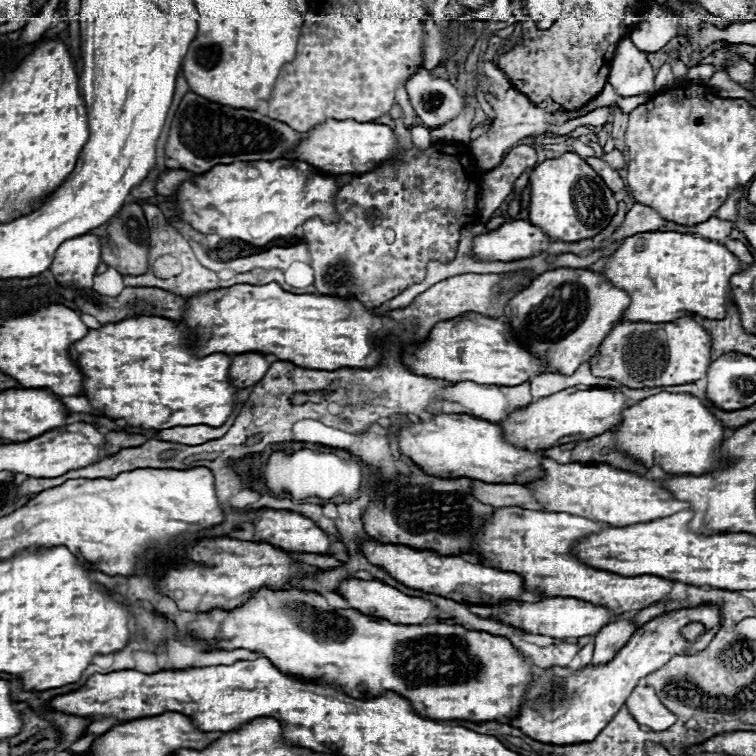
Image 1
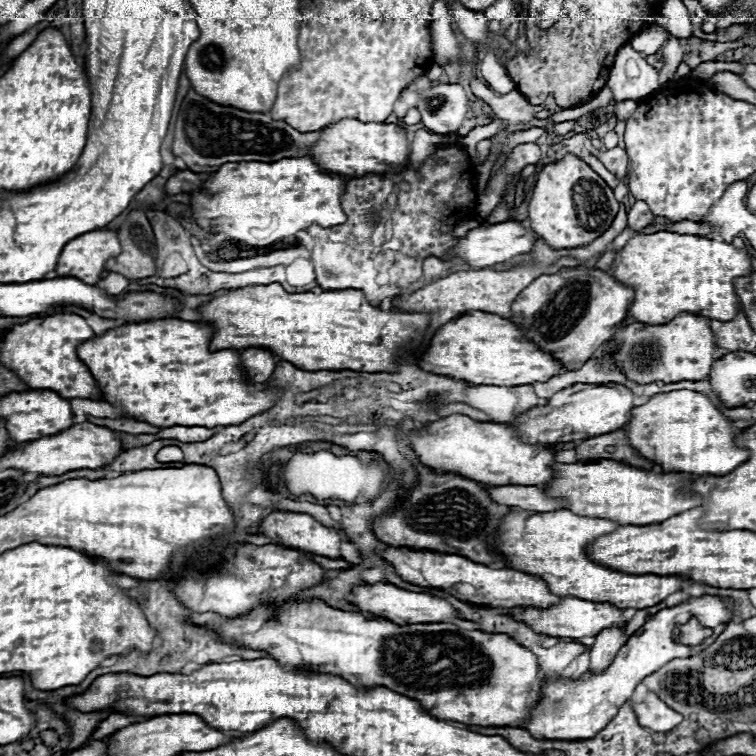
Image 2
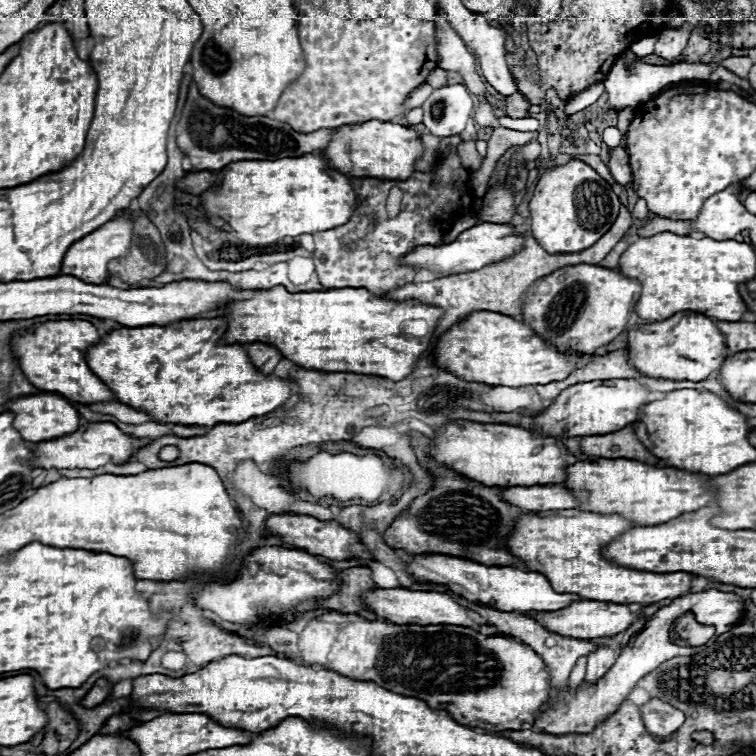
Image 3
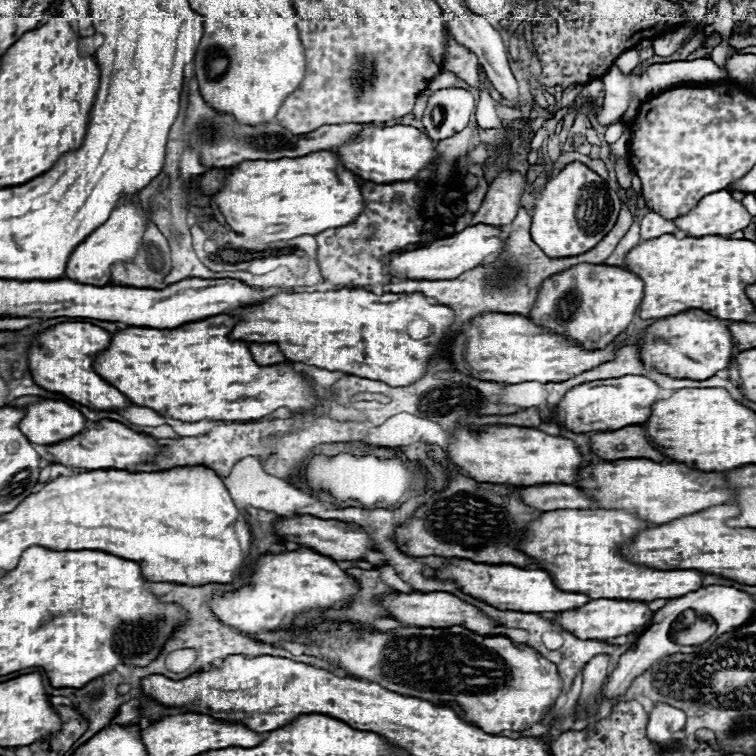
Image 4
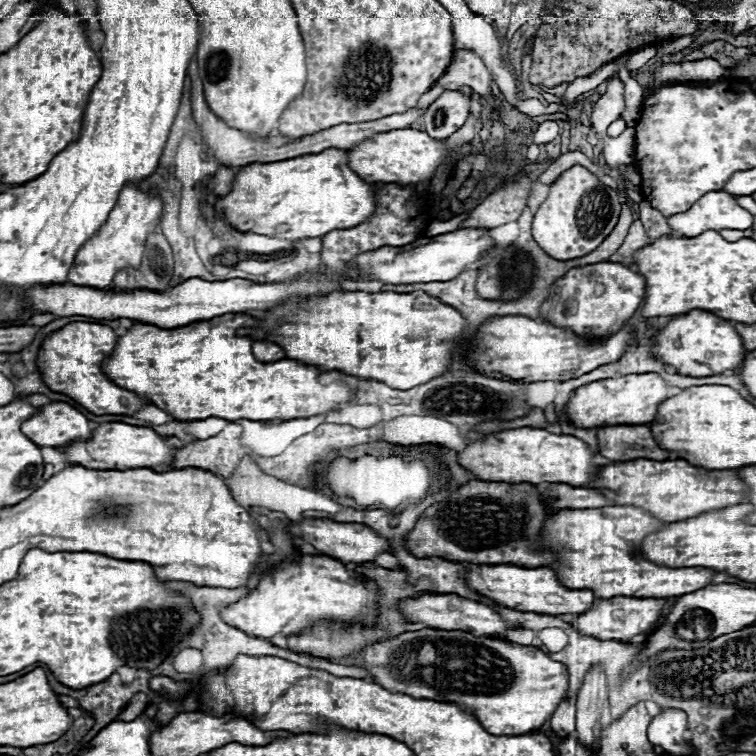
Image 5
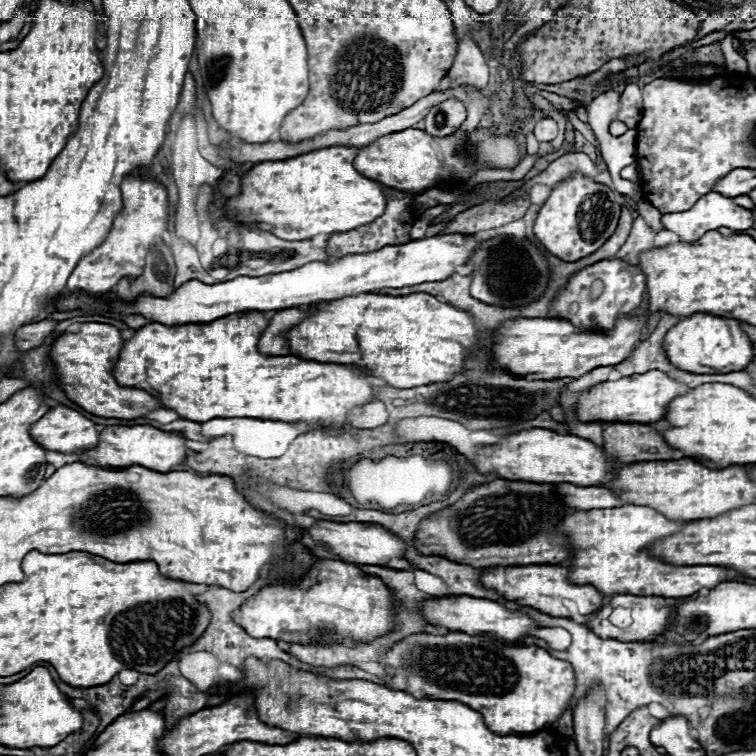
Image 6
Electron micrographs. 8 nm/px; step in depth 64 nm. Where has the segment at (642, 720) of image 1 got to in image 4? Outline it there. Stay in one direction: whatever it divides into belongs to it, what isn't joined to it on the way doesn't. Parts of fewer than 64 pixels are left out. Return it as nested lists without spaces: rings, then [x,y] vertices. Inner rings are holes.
[[[656,702],[652,712],[648,714],[648,738],[652,738],[652,742],[658,742],[660,746],[670,746],[678,740],[684,722],[686,714],[682,710]]]

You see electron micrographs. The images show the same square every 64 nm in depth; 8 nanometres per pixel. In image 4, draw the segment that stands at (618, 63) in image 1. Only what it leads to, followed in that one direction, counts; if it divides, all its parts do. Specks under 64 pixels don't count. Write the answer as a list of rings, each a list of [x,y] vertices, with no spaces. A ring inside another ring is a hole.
[[[698,58],[698,60],[682,60],[682,62],[668,62],[668,64],[652,64],[644,70],[640,70],[638,74],[622,74],[618,70],[618,66],[612,66],[604,76],[604,106],[602,110],[598,110],[598,122],[600,124],[610,124],[614,120],[620,120],[620,116],[626,112],[626,108],[630,106],[632,100],[644,102],[650,98],[650,94],[658,94],[674,84],[682,84],[682,82],[706,82],[706,80],[720,80],[724,78],[724,72],[710,60],[710,58]]]

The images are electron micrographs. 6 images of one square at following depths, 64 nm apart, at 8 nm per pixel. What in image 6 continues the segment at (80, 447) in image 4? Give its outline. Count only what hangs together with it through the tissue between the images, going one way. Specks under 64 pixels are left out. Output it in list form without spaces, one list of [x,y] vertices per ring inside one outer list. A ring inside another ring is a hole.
[[[106,426],[100,432],[98,444],[90,450],[78,452],[78,460],[98,468],[144,466],[154,472],[170,472],[176,470],[186,458],[188,448],[184,446],[184,442],[184,436],[180,436],[178,432],[162,432],[152,426]]]

